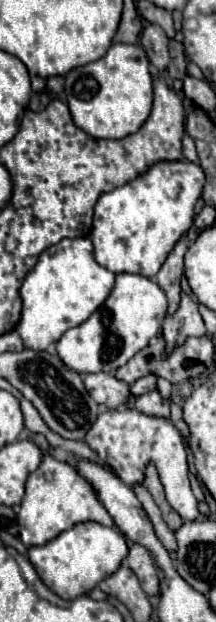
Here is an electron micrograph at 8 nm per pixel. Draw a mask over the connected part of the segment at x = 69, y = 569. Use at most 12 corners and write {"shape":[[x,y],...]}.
{"shape":[[76,524],[28,548],[64,600],[112,576],[128,544],[116,528]]}

